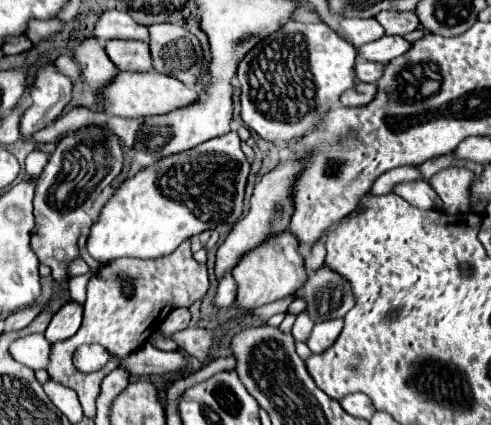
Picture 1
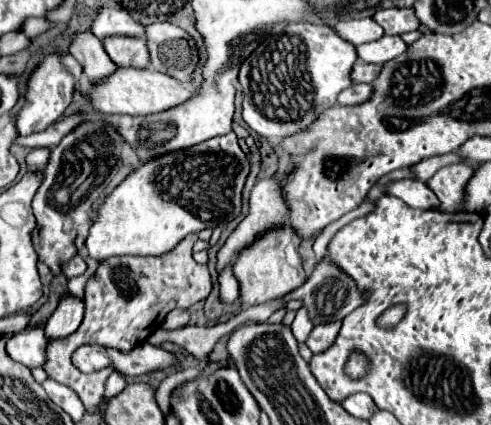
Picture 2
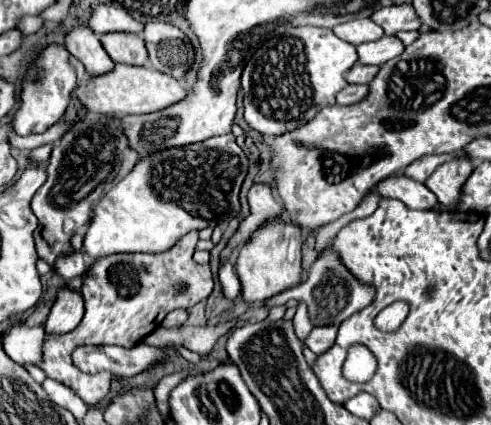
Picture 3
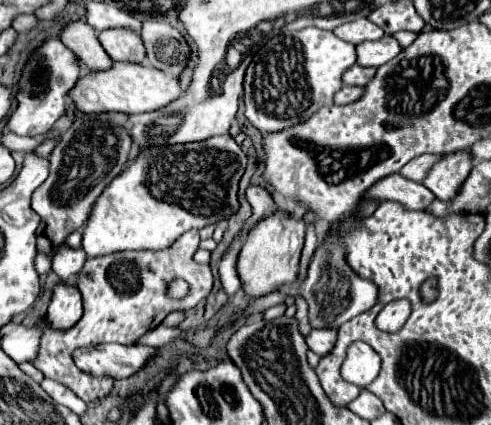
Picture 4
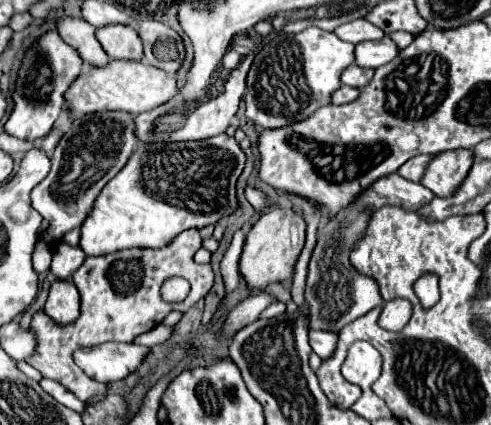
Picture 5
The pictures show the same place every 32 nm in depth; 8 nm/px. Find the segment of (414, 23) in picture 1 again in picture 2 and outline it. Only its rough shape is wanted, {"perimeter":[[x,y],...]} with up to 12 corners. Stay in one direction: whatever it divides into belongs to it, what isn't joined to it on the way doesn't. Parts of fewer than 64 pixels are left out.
{"perimeter":[[382,8],[372,16],[386,34],[418,30],[412,8]]}

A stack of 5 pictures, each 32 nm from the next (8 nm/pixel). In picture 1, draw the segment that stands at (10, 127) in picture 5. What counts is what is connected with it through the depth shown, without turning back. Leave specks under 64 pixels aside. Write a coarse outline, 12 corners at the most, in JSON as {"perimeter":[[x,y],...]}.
{"perimeter":[[46,62],[30,88],[20,134],[52,124],[72,98],[72,80]]}

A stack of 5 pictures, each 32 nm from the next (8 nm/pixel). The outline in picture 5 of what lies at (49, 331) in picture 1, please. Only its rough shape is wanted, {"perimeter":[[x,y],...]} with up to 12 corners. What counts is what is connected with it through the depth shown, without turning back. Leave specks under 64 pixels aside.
{"perimeter":[[54,280],[44,304],[58,324],[80,314],[78,288]]}

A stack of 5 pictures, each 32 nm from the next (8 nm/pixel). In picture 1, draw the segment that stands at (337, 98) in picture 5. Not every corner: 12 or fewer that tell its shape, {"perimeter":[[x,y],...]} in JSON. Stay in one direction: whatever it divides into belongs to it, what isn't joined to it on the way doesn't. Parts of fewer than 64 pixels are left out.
{"perimeter":[[358,82],[348,88],[340,102],[344,106],[364,106],[376,94],[376,84]]}

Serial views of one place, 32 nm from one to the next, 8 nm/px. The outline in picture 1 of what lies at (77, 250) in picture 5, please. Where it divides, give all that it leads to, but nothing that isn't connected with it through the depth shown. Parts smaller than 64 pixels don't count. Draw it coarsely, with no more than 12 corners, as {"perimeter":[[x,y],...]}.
{"perimeter":[[80,256],[68,264],[68,276],[80,276],[90,270]]}

